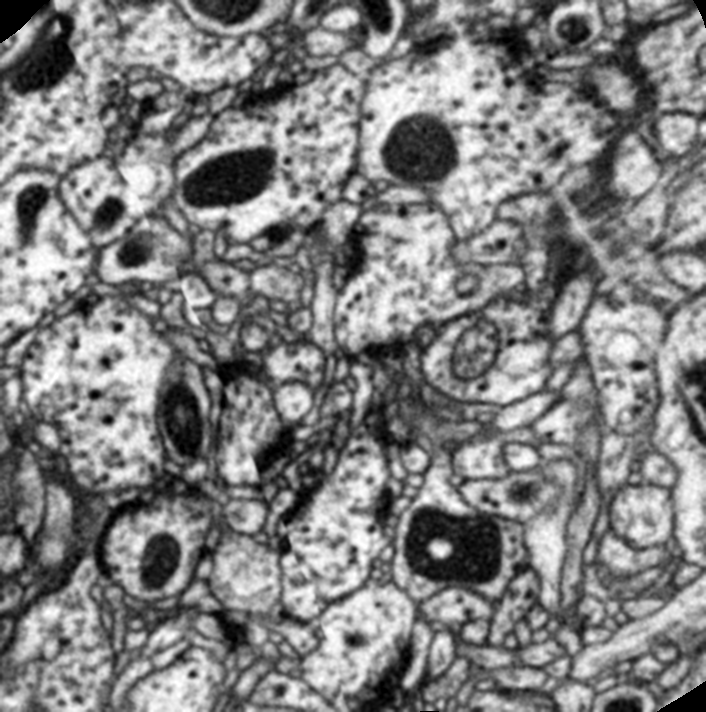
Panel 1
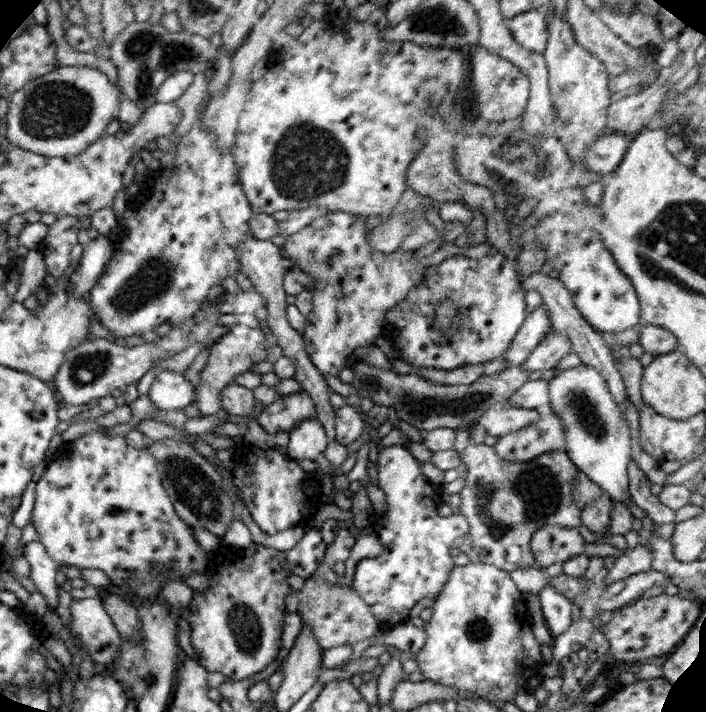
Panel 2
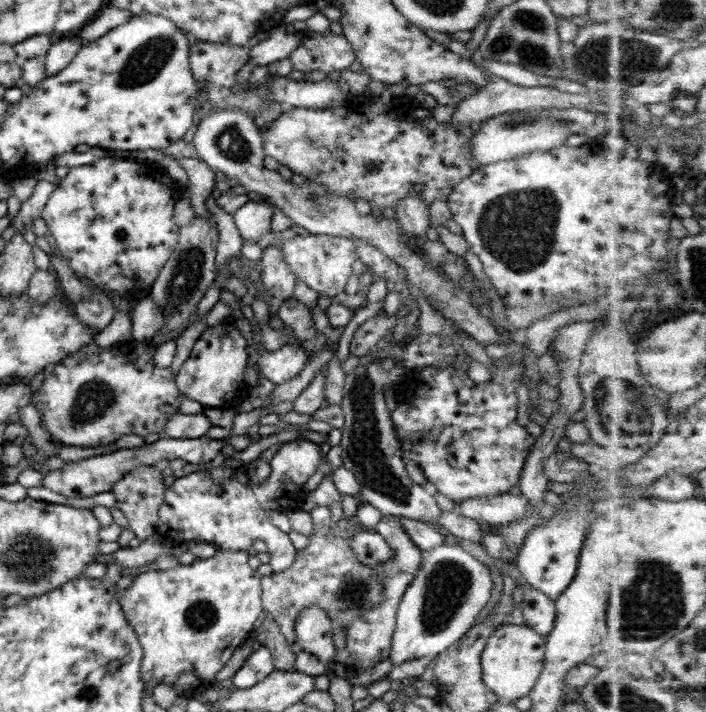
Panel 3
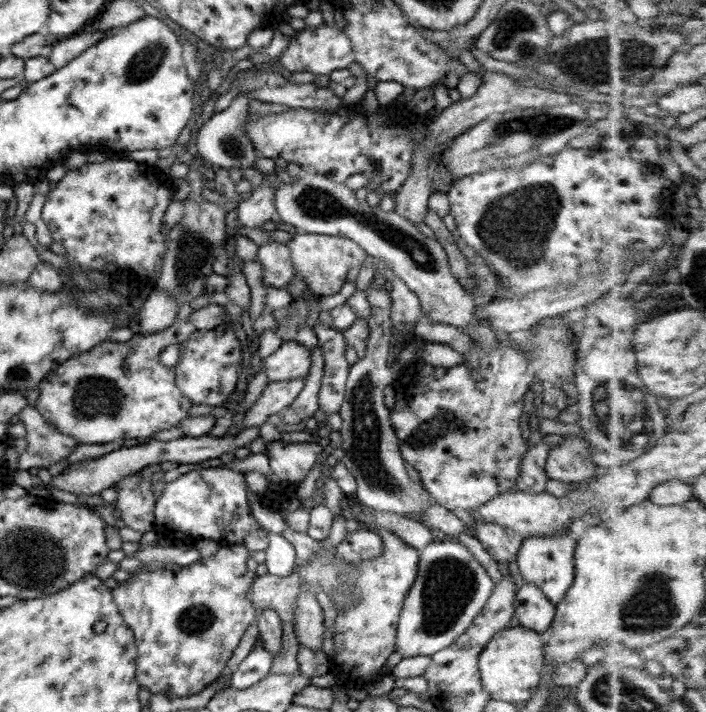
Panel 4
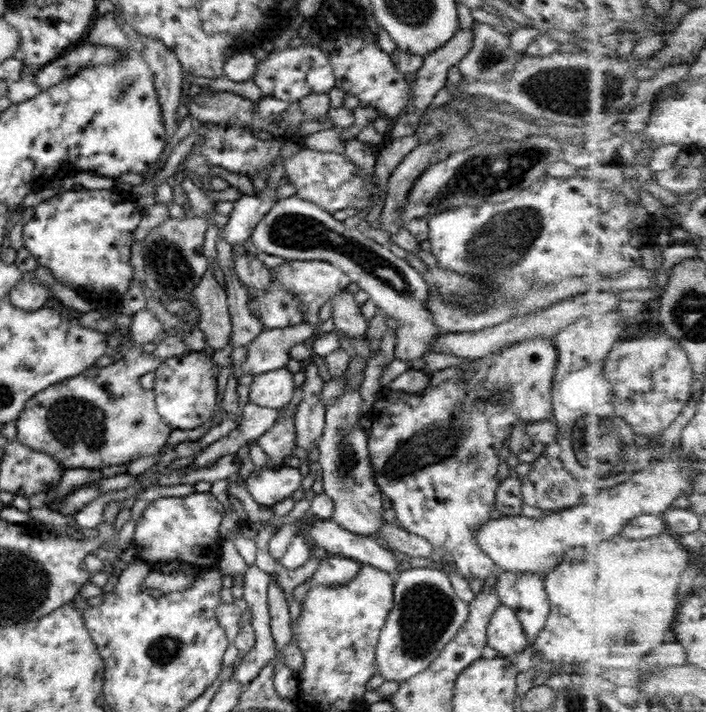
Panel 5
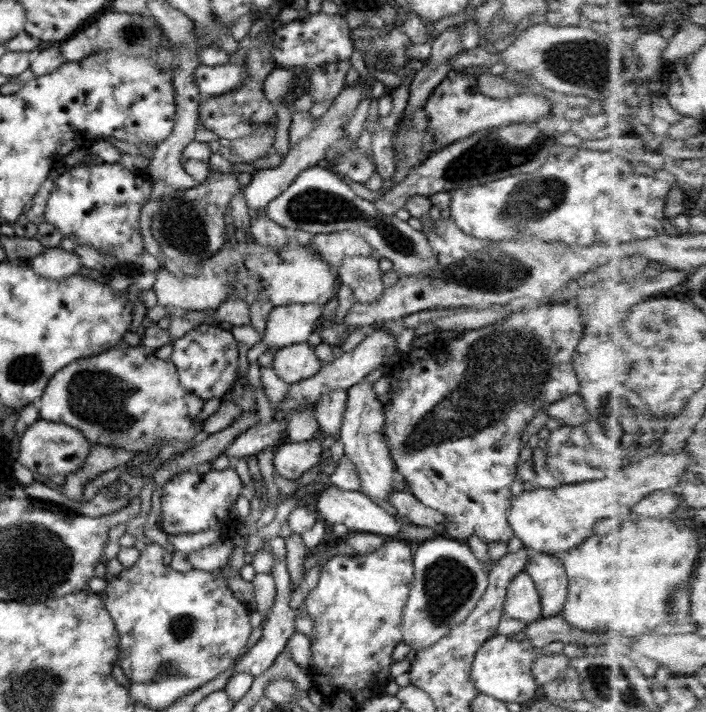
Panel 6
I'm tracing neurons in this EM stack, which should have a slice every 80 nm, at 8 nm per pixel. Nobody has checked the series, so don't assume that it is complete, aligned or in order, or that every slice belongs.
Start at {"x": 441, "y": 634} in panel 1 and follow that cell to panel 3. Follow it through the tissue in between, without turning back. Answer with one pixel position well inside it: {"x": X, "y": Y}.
{"x": 259, "y": 664}

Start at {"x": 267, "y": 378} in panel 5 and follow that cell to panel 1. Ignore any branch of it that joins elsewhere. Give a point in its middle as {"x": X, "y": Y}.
{"x": 293, "y": 402}

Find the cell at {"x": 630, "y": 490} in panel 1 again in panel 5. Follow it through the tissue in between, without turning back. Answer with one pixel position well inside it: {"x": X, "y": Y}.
{"x": 483, "y": 695}

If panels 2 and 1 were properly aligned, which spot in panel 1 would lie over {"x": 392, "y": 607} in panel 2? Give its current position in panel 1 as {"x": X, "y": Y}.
{"x": 299, "y": 603}

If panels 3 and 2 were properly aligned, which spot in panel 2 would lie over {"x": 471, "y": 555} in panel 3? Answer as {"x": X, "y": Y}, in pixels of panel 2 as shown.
{"x": 565, "y": 370}

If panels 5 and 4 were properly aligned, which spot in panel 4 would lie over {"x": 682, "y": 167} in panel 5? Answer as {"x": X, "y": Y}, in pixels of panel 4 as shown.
{"x": 702, "y": 138}

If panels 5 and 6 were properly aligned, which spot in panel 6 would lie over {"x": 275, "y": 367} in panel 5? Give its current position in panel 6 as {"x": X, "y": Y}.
{"x": 296, "y": 340}

